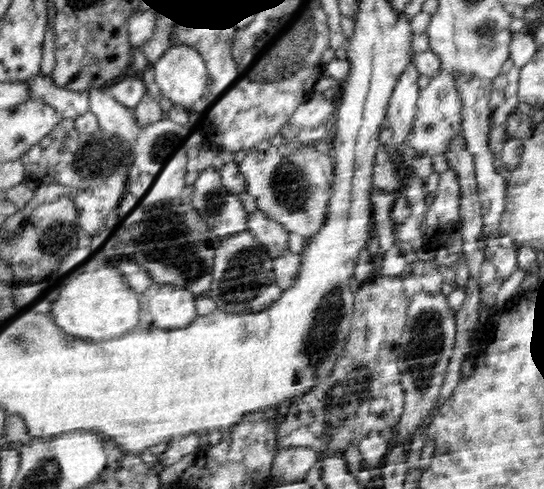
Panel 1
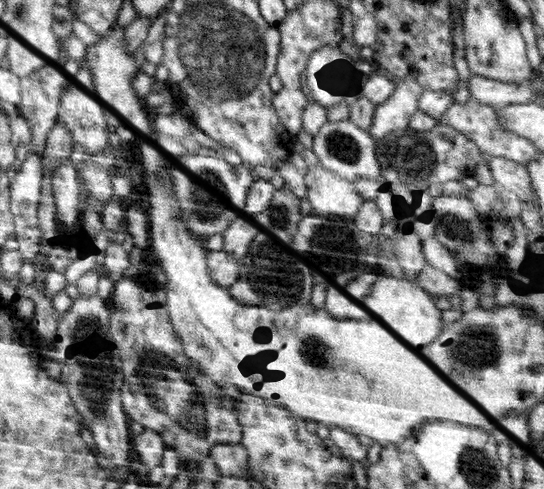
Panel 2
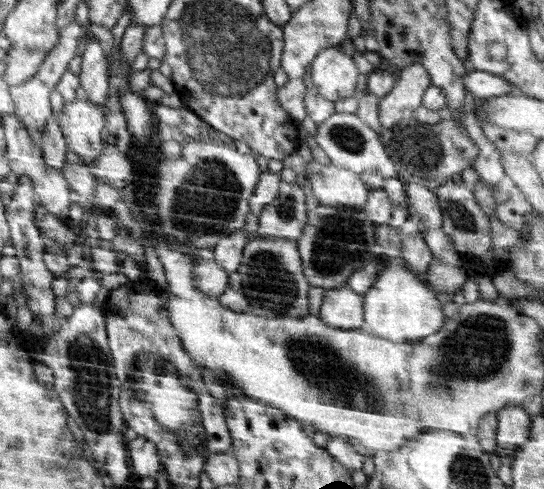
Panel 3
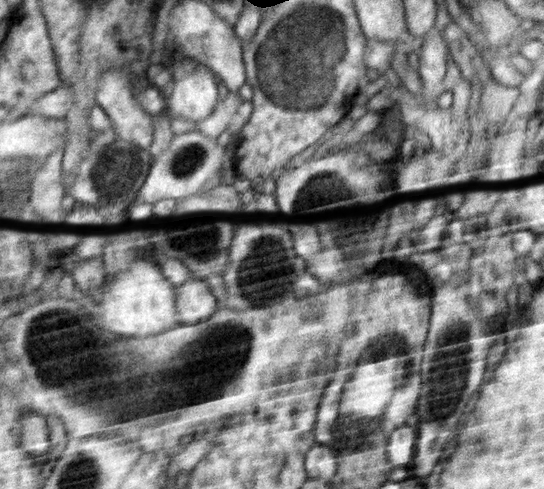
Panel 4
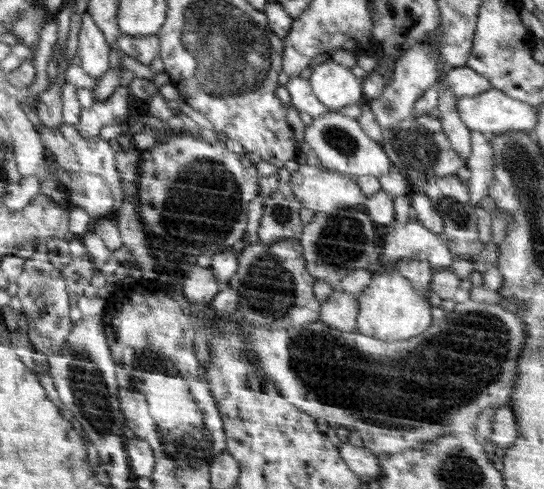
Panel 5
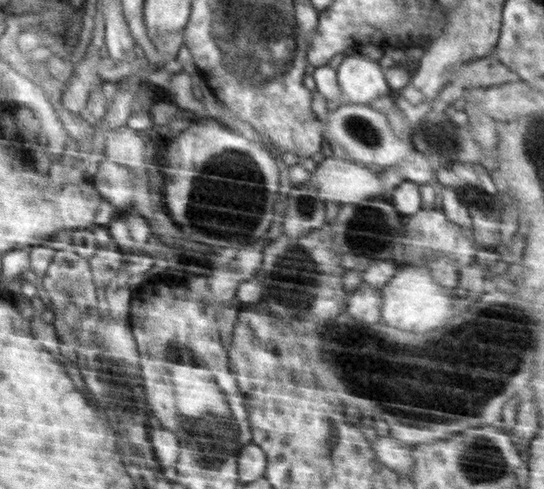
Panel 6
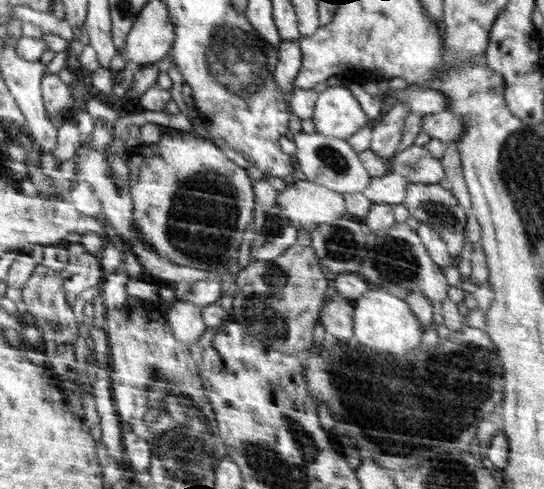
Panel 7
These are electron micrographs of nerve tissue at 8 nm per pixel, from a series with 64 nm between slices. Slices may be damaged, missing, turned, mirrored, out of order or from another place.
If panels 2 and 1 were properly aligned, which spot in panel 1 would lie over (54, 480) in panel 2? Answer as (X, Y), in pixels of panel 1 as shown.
(469, 480)

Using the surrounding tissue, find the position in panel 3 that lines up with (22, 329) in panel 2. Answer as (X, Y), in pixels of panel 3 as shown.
(19, 333)

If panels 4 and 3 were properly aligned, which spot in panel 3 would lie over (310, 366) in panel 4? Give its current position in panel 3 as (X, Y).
(229, 377)

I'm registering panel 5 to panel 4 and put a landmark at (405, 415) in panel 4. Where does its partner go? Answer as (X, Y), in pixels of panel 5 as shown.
(136, 428)

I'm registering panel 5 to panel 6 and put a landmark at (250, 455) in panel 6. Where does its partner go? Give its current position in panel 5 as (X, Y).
(223, 464)

